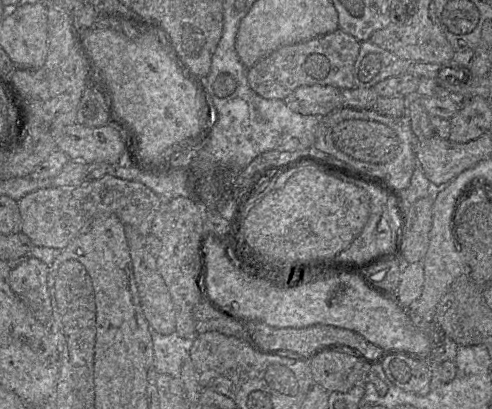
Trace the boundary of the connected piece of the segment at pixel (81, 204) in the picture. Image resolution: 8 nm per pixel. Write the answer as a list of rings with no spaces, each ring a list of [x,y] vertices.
[[[111,175],[79,187],[53,187],[27,194],[18,202],[22,233],[35,247],[64,249],[78,235],[87,232],[97,221],[116,216],[123,225],[131,225],[144,237],[162,206],[162,199],[142,183]]]

